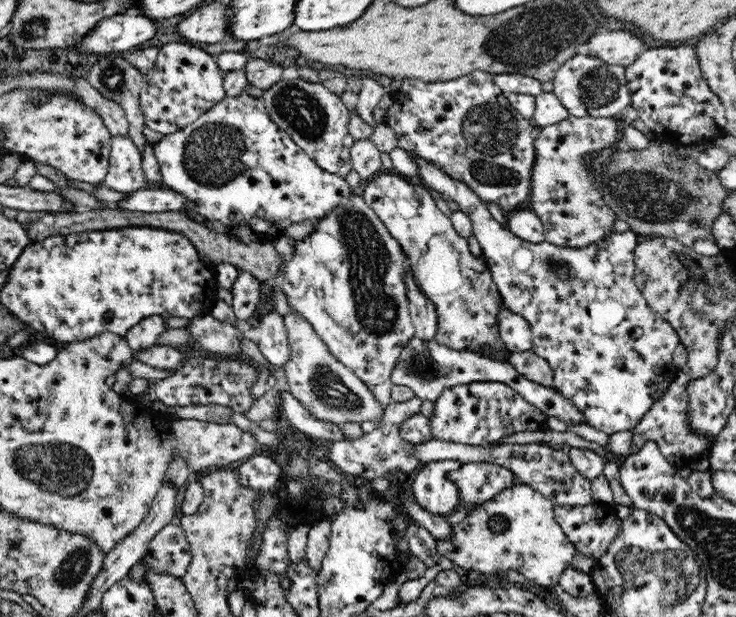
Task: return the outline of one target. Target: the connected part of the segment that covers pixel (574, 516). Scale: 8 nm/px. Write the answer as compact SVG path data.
M597 502L584 506L564 507L556 505L554 508L555 520L566 533L568 540L572 542L576 552L598 562L610 548L610 544L616 540L616 536L622 532L623 520L617 516L614 505L601 508Z

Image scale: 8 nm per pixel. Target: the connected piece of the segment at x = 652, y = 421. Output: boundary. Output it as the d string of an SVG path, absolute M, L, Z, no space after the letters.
M683 370L670 381L669 387L642 418L631 428L632 446L631 453L638 453L648 441L652 441L661 454L668 459L674 467L692 468L698 460L709 460L716 442L710 433L698 433L690 427L690 393L688 384L692 378Z

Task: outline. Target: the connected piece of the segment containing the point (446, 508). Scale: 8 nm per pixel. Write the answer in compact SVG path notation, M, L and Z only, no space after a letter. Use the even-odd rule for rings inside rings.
M430 460L422 465L412 482L412 494L431 514L446 516L458 508L460 496L449 474L462 464L458 460Z

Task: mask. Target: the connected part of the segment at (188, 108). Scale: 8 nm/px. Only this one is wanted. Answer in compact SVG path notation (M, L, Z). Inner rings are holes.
M185 42L162 46L154 66L144 75L140 92L146 126L164 135L178 132L226 97L223 80L217 59L203 49Z

